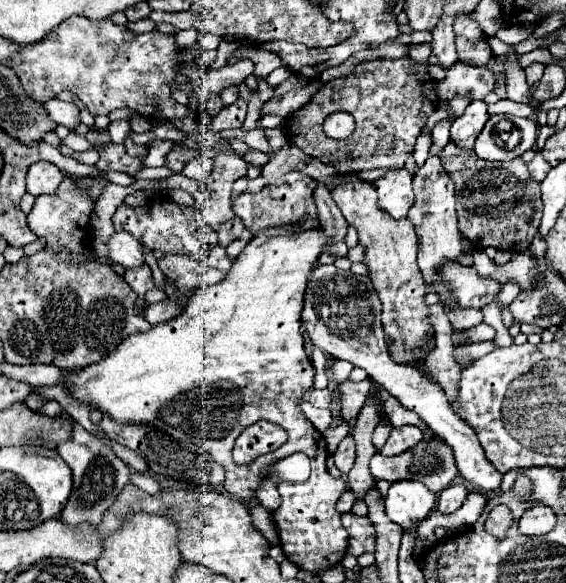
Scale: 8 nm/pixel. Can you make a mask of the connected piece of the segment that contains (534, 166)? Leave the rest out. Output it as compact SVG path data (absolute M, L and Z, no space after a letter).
M536 152L536 156L534 156L534 160L528 164L528 170L530 170L530 176L534 178L534 180L538 180L538 182L542 182L544 178L546 178L546 174L550 172L550 164L542 158L542 154L540 152Z

